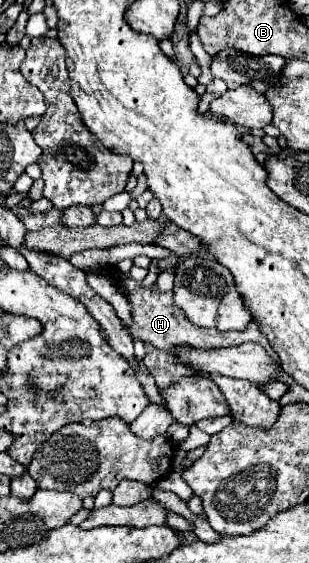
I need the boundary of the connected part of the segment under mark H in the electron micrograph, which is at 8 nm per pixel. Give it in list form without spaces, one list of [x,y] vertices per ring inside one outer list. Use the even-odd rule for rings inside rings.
[[[156,285],[152,287],[138,287],[132,295],[126,295],[130,305],[132,305],[132,325],[126,327],[128,333],[142,341],[144,345],[152,345],[158,351],[172,351],[176,347],[192,347],[192,349],[210,349],[210,347],[234,347],[246,341],[254,341],[260,343],[274,359],[278,359],[272,351],[272,347],[268,347],[268,339],[260,333],[256,323],[248,323],[248,327],[244,331],[228,331],[222,333],[218,329],[206,329],[206,327],[196,327],[192,323],[188,323],[184,311],[180,307],[176,307],[174,303],[174,291],[162,293],[156,289]]]

